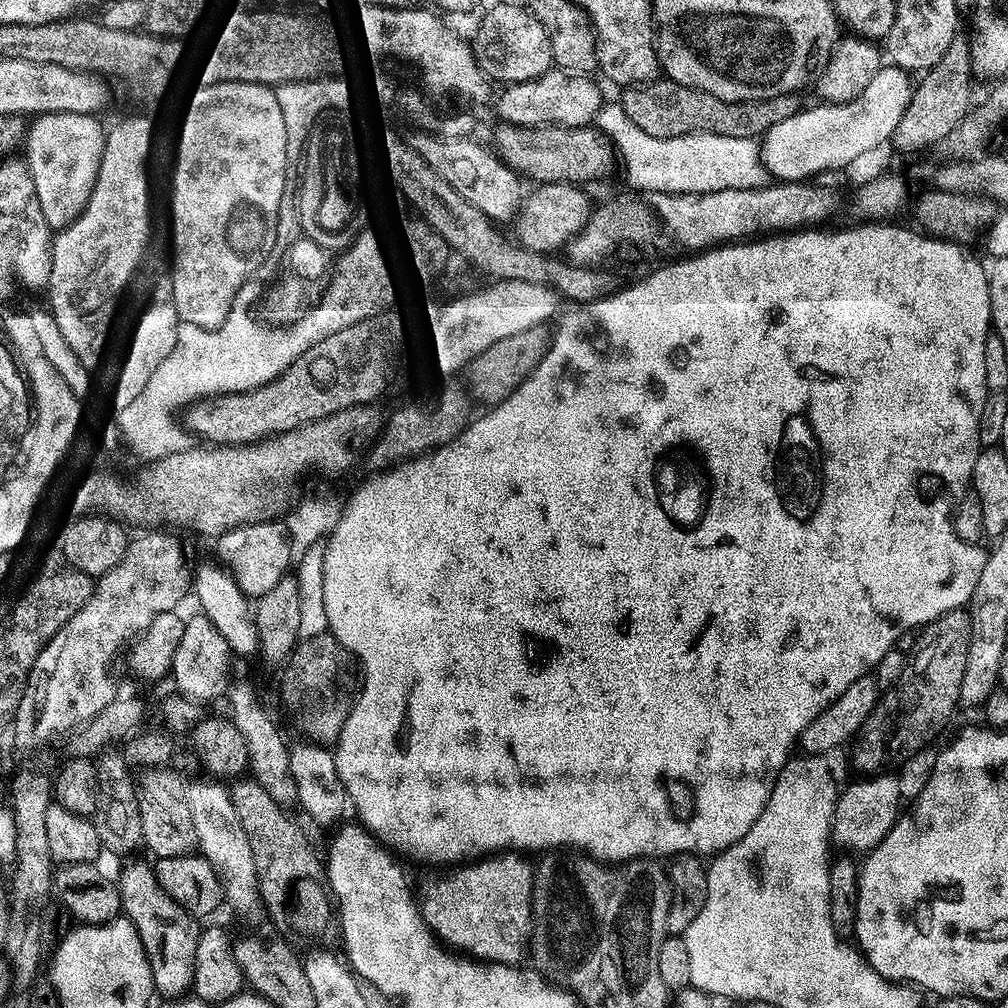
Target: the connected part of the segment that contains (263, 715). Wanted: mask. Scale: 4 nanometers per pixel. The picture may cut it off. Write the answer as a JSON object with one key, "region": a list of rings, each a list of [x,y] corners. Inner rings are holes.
{"region":[[[240,680],[229,683],[226,689],[228,696],[228,708],[230,719],[234,726],[238,726],[238,734],[246,738],[246,750],[248,751],[248,768],[250,769],[251,779],[263,786],[266,794],[274,798],[282,806],[295,801],[296,786],[290,768],[290,744],[284,741],[284,736],[280,733],[278,725],[272,721],[272,716],[260,705],[260,700],[256,697],[256,688],[248,680]]]}

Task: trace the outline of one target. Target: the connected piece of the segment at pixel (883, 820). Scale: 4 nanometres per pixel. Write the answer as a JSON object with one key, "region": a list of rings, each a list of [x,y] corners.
{"region":[[[876,774],[871,778],[860,778],[857,784],[852,784],[848,789],[839,793],[836,801],[836,808],[833,811],[831,839],[841,844],[844,848],[849,848],[852,852],[860,852],[859,854],[867,854],[872,849],[884,841],[886,834],[890,834],[890,830],[896,825],[900,808],[900,784],[892,776],[884,776],[885,774]]]}

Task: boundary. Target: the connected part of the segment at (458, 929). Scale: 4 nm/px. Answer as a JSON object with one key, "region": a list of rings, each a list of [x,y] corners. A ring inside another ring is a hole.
{"region":[[[496,854],[491,858],[484,858],[479,862],[469,863],[459,870],[453,871],[456,873],[454,873],[453,876],[446,877],[445,880],[429,894],[428,901],[423,901],[422,911],[426,917],[427,923],[431,925],[437,933],[444,932],[445,937],[443,936],[443,939],[445,941],[452,940],[453,945],[451,944],[451,947],[453,949],[472,950],[468,948],[480,948],[480,952],[478,952],[479,959],[485,962],[491,962],[493,964],[511,964],[513,966],[519,965],[521,963],[520,959],[525,959],[526,949],[528,947],[528,937],[532,930],[532,882],[534,879],[534,868],[533,865],[528,865],[524,860],[527,859],[520,854]],[[452,903],[461,904],[461,906],[464,907],[464,916],[447,916],[447,914],[444,913],[448,908],[448,904]]]}

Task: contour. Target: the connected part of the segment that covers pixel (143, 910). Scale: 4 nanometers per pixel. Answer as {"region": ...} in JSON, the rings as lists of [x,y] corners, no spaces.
{"region":[[[128,864],[118,876],[120,906],[123,915],[140,931],[140,941],[152,968],[152,987],[163,999],[179,1000],[189,995],[194,978],[194,964],[198,950],[198,938],[202,931],[197,917],[192,916],[162,886],[156,877],[156,869],[149,864]]]}

